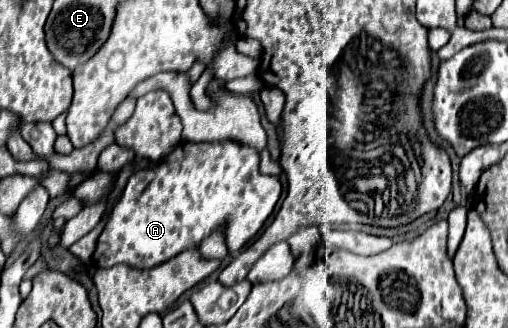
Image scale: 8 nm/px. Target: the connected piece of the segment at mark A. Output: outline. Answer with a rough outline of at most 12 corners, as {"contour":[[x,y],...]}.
{"contour":[[240,141],[136,171],[96,267],[152,269],[222,229],[240,251],[282,185]]}

